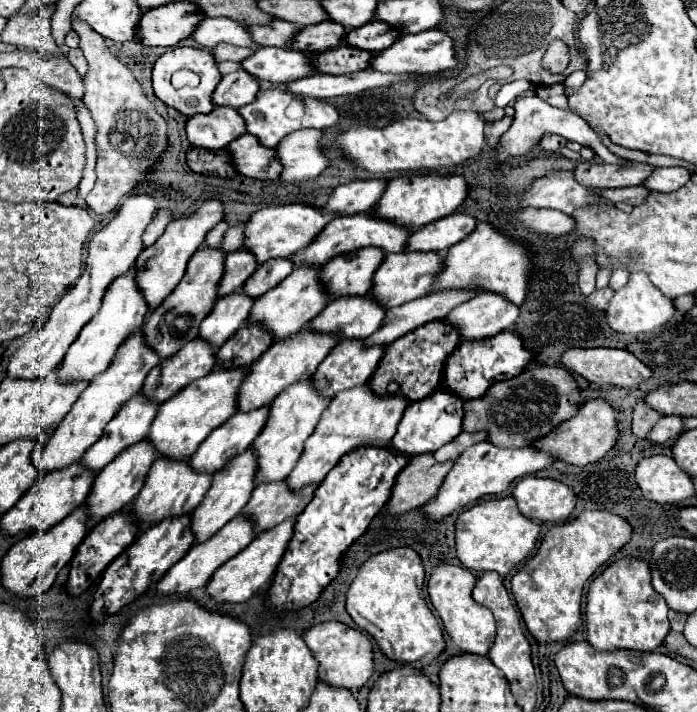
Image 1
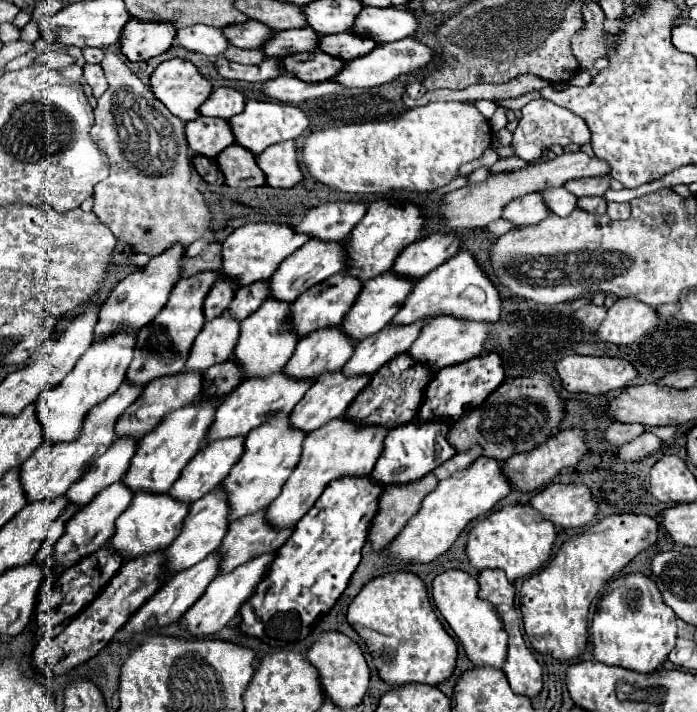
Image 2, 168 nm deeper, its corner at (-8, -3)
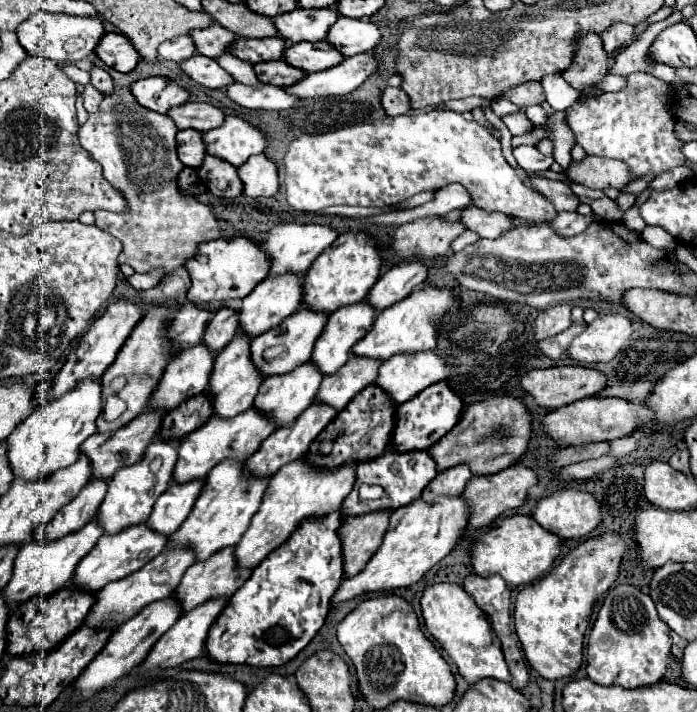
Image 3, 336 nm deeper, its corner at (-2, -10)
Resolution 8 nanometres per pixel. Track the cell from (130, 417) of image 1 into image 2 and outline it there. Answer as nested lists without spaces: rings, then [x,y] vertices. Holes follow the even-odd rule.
[[[118,437],[112,447],[108,447],[108,451],[100,455],[100,459],[96,459],[90,469],[68,489],[66,497],[82,507],[90,503],[96,493],[100,493],[114,481],[120,481],[130,469],[130,461],[136,453],[136,443],[138,441],[132,437]]]

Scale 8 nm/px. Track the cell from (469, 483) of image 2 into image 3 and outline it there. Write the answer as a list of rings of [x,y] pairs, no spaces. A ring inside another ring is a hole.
[[[438,498],[434,506],[426,506],[422,500],[404,506],[402,510],[394,510],[390,516],[390,526],[382,538],[380,548],[370,558],[366,568],[342,580],[338,592],[330,600],[330,608],[338,608],[342,602],[354,600],[356,596],[368,592],[382,592],[382,590],[396,590],[408,588],[416,584],[434,564],[438,564],[460,540],[462,532],[466,530],[466,504],[462,498]]]

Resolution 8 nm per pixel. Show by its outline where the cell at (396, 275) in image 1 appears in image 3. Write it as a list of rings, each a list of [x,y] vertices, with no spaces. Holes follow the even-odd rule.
[[[358,302],[358,306],[346,306],[346,310],[330,314],[310,356],[310,362],[318,368],[318,372],[330,376],[342,368],[348,362],[350,346],[354,346],[354,342],[370,330],[374,318],[376,310],[366,302]]]

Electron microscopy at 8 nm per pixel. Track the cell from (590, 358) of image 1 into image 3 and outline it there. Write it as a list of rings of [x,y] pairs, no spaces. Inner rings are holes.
[[[556,366],[544,370],[530,370],[520,378],[520,388],[528,392],[540,408],[546,410],[554,410],[588,396],[596,396],[602,386],[606,386],[606,376],[600,374],[598,370],[590,370],[582,366]]]

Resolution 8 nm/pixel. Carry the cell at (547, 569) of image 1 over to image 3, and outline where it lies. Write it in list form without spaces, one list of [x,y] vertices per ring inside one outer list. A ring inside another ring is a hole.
[[[602,534],[576,546],[550,574],[532,582],[516,596],[514,624],[528,664],[546,680],[572,676],[582,664],[584,634],[592,606],[618,578],[618,566],[626,552],[626,536]]]

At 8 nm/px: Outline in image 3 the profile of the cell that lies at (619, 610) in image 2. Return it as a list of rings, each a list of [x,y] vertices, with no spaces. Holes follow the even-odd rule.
[[[616,586],[608,590],[588,636],[588,678],[602,686],[622,686],[628,690],[652,686],[666,674],[670,644],[670,628],[660,620],[652,598],[634,586]]]

